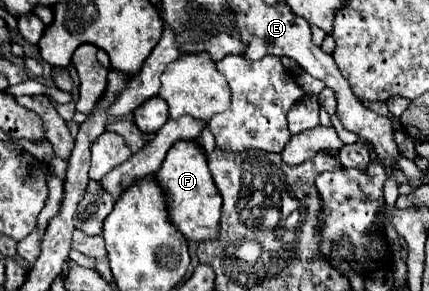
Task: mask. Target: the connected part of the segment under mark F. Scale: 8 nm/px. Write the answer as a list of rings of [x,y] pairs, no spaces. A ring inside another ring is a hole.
[[[193,140],[175,142],[169,148],[155,178],[159,180],[159,186],[165,190],[169,198],[167,210],[169,210],[171,224],[187,240],[205,242],[205,240],[215,240],[219,236],[219,218],[221,218],[219,190],[215,190],[215,182],[207,168],[207,158],[203,150]]]

